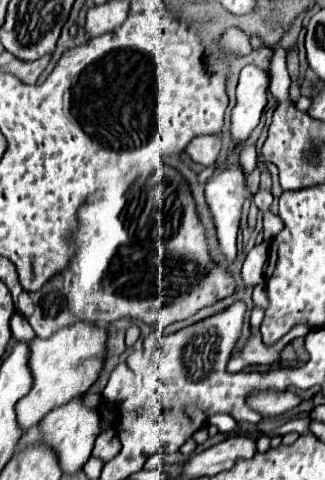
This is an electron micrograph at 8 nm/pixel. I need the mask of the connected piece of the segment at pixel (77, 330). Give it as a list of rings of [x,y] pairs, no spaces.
[[[75,322],[63,330],[57,330],[51,338],[35,338],[29,344],[31,356],[29,366],[33,372],[31,392],[17,404],[17,420],[23,430],[29,430],[53,408],[63,406],[65,402],[83,396],[91,384],[99,378],[107,354],[107,328],[89,322]]]

